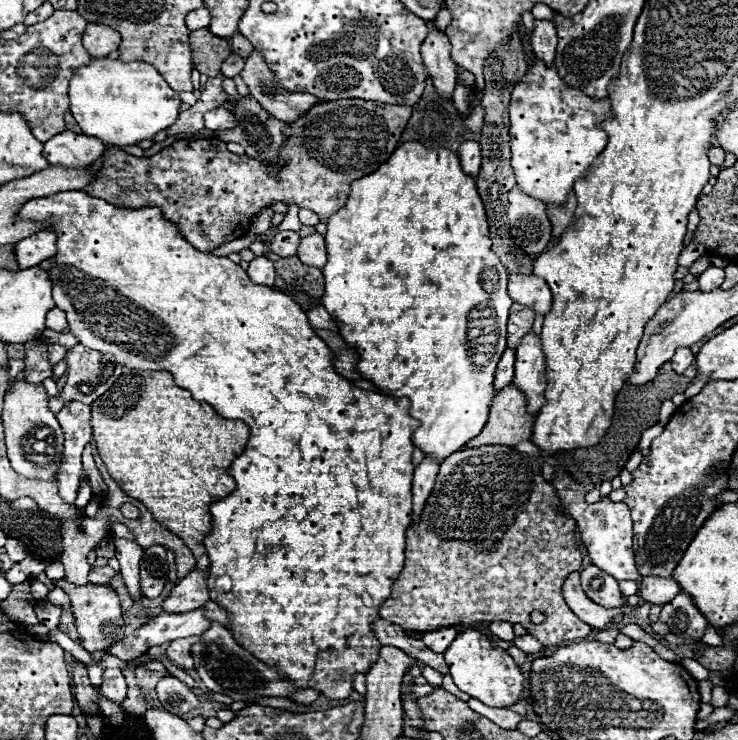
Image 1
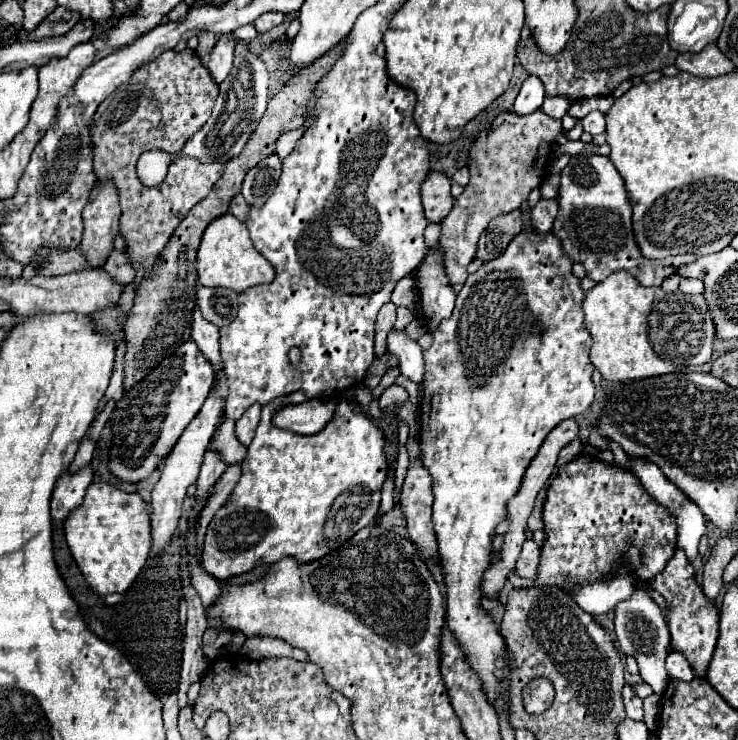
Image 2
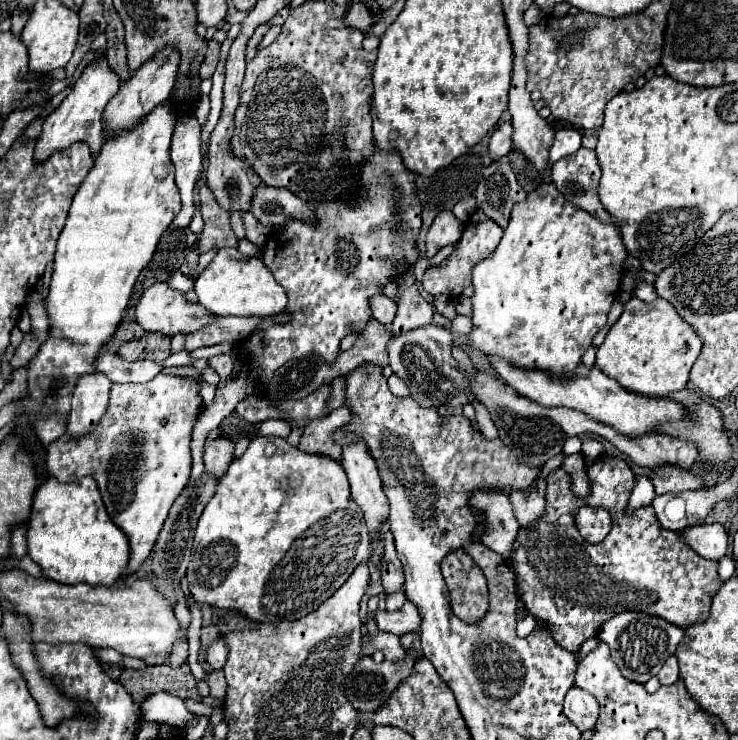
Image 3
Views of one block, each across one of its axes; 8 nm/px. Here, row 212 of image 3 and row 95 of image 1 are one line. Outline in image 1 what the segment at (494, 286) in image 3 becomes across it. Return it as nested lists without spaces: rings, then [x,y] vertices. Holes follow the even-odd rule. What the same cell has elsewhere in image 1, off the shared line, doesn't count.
[[[534,60],[534,64],[524,74],[524,80],[520,80],[512,90],[510,100],[510,150],[512,150],[512,168],[516,174],[518,186],[524,190],[524,194],[538,198],[542,202],[552,204],[564,204],[568,192],[572,190],[574,182],[582,178],[590,164],[596,160],[596,156],[606,148],[608,136],[604,130],[598,128],[604,118],[612,118],[610,102],[608,100],[594,100],[588,98],[582,90],[576,90],[568,86],[560,76],[556,66],[548,66],[540,60]]]

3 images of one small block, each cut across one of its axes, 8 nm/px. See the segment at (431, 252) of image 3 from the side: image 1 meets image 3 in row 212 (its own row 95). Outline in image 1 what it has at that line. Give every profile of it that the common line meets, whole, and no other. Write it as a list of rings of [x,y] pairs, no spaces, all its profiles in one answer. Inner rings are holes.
[[[434,22],[428,24],[428,38],[422,44],[422,58],[428,70],[428,76],[434,82],[436,92],[444,100],[452,100],[456,88],[456,64],[450,58],[450,42],[448,38],[434,28]]]

